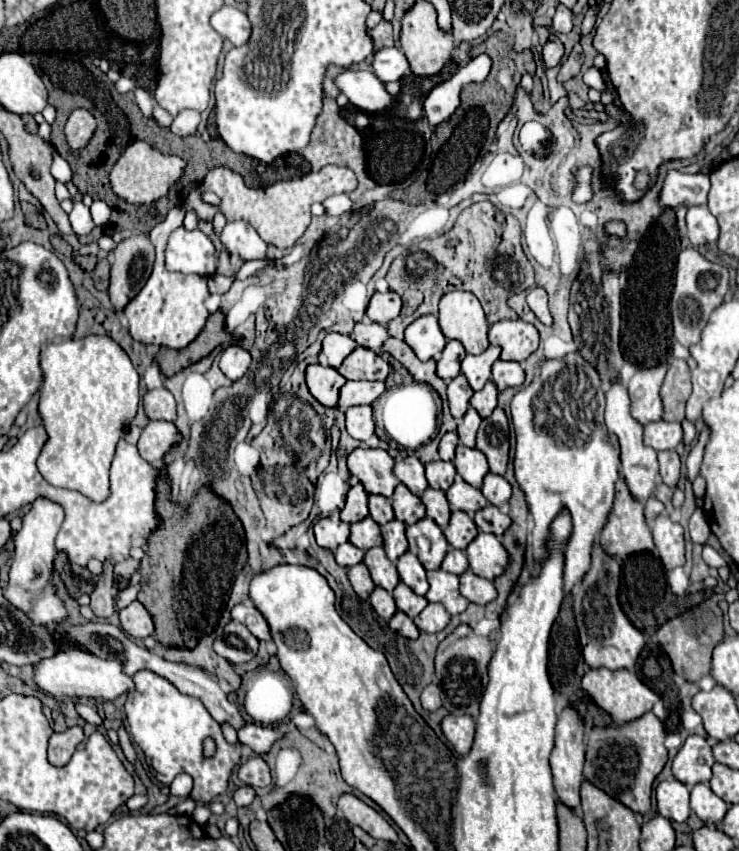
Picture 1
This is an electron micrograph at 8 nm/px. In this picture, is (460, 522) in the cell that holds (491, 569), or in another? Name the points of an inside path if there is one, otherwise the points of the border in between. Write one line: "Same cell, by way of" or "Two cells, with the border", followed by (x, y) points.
Two cells, with the border (465, 550), (467, 549), (467, 546), (469, 546), (469, 544), (473, 541), (473, 538), (475, 538), (475, 536), (477, 536), (477, 534), (480, 531)

